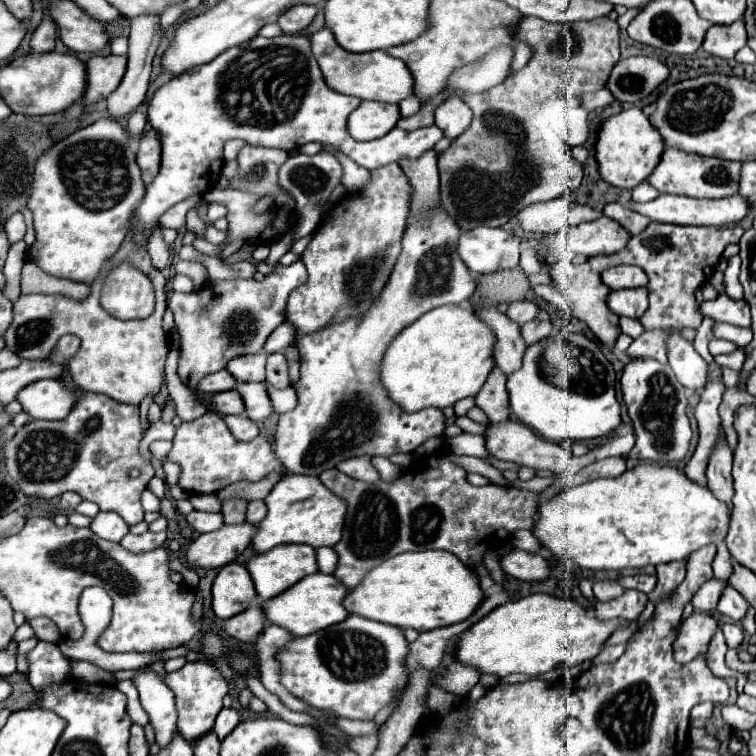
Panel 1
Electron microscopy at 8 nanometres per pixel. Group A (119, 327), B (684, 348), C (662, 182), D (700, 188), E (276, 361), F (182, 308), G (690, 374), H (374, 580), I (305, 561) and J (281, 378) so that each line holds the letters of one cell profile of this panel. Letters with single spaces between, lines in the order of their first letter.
A
B G
C D
E J
F
H
I

